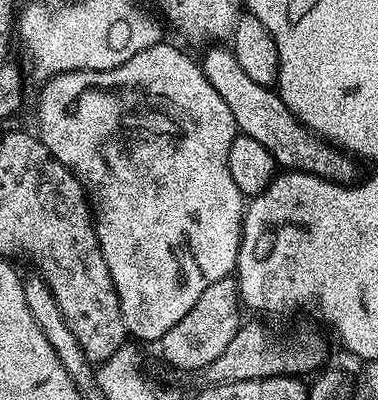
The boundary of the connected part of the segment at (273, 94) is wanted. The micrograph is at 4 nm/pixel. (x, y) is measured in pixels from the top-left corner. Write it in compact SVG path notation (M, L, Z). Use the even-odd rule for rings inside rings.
M214 45L207 51L210 52L200 59L202 75L208 77L217 99L228 104L239 132L253 137L255 141L260 141L260 145L264 145L264 149L272 153L275 164L279 168L308 171L312 175L330 179L334 183L349 184L355 178L353 177L355 160L341 147L331 145L327 140L307 129L287 109L277 90L252 81L252 77L244 73L240 61L236 61L233 50L229 46Z

